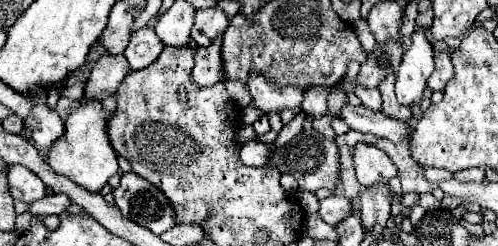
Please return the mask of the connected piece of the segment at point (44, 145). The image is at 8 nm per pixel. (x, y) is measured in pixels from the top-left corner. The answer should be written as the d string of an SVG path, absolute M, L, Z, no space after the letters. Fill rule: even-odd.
M40 89L36 91L36 95L28 95L28 97L34 97L36 107L24 119L26 127L32 129L34 145L40 151L48 151L54 145L54 141L58 141L64 135L64 129L66 129L58 113L46 107L46 95L48 95L48 89Z

